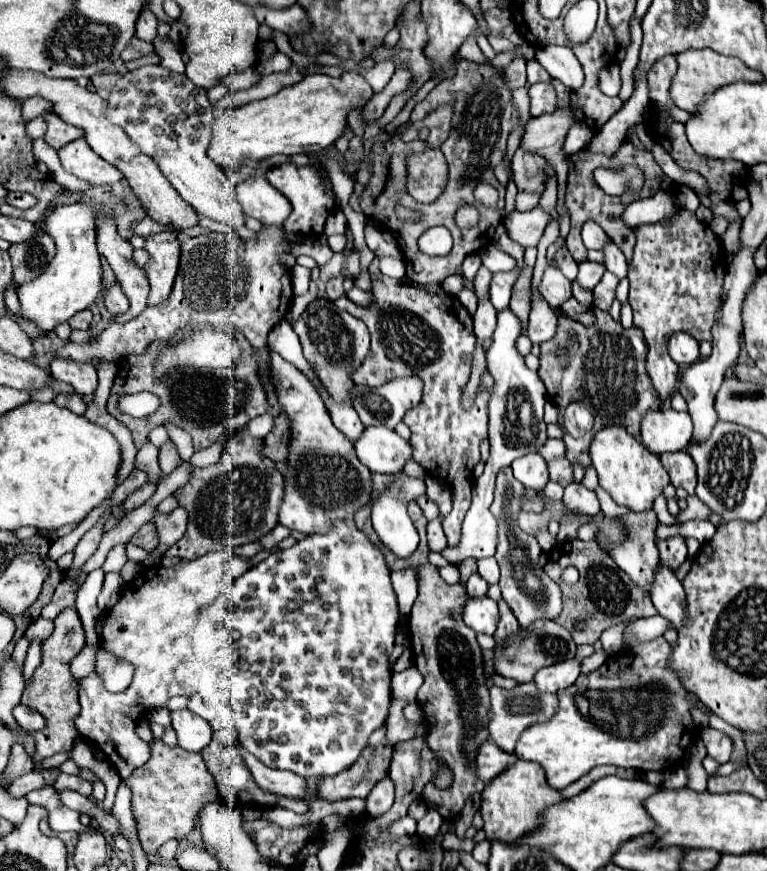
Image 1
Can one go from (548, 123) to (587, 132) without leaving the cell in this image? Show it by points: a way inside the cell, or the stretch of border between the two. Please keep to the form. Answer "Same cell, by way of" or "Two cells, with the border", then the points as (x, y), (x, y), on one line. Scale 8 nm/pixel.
Two cells, with the border (566, 155), (562, 151), (564, 141), (566, 140), (567, 134), (570, 132), (570, 129), (578, 122)

